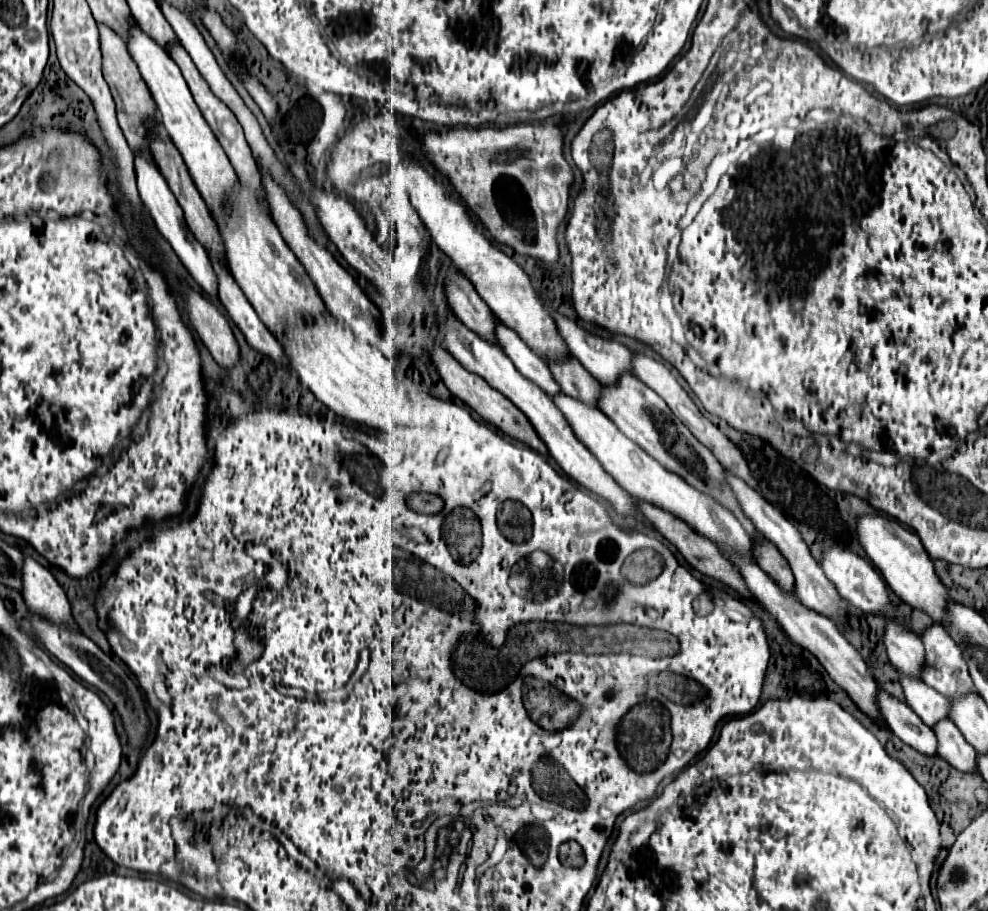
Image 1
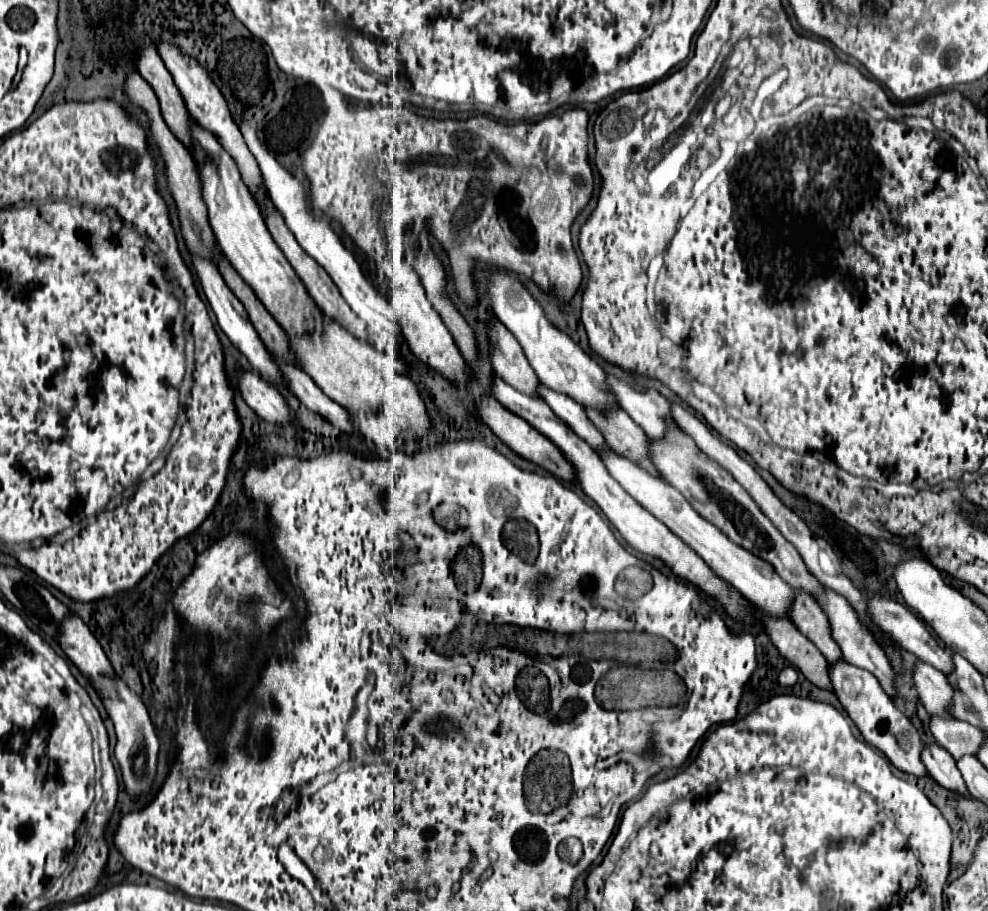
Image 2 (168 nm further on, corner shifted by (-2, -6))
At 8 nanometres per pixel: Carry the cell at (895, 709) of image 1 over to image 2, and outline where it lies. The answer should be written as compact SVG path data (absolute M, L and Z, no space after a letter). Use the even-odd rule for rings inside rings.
M932 743L932 745L924 745L920 755L922 755L924 767L934 777L936 783L940 783L946 789L954 789L962 795L968 795L964 779L962 779L960 771L956 769L956 761L950 757L950 753L946 749Z

